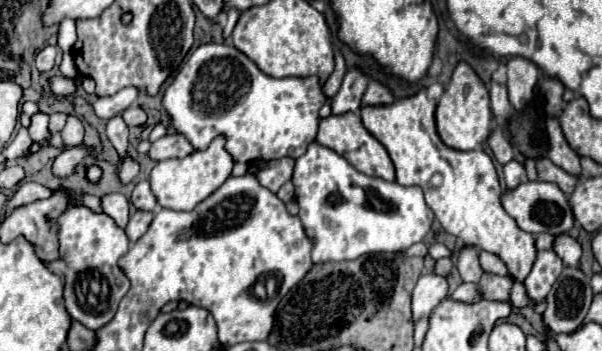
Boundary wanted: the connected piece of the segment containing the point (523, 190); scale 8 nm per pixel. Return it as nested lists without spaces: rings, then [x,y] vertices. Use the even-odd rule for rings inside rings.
[[[523,182],[523,184],[515,186],[513,190],[505,188],[501,192],[501,204],[517,220],[519,228],[525,230],[525,232],[531,232],[531,234],[541,234],[541,232],[565,234],[575,224],[571,206],[567,202],[567,196],[559,188],[555,188],[555,184],[547,184],[547,182]]]

